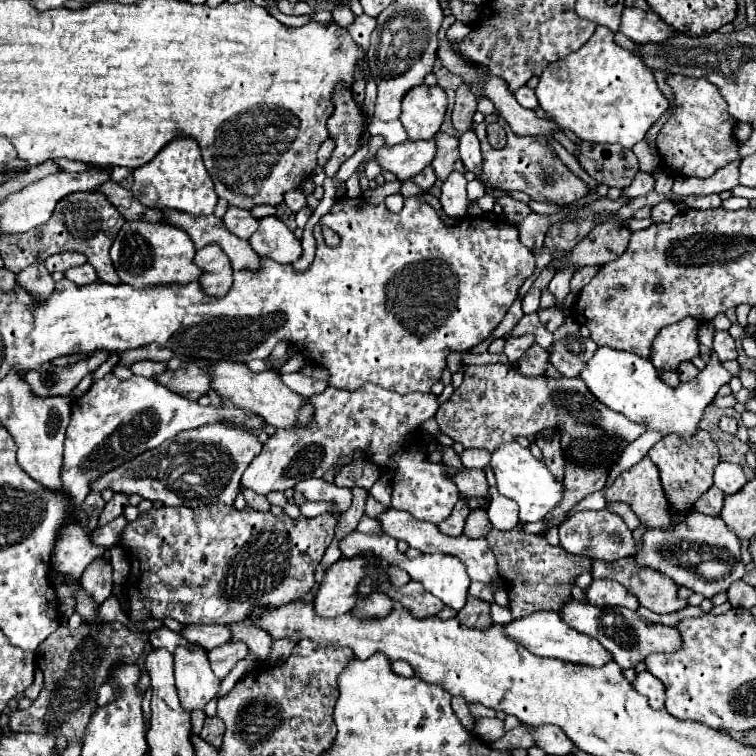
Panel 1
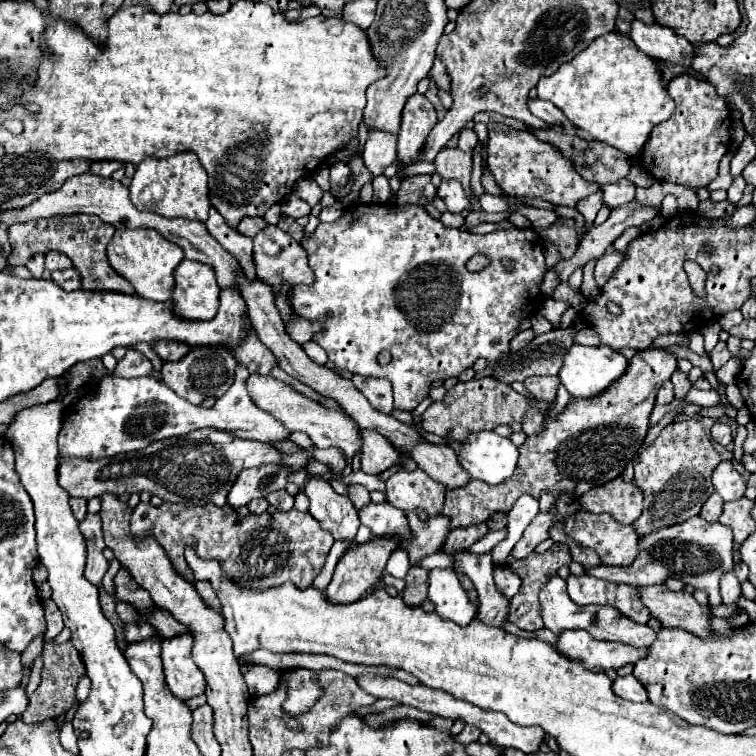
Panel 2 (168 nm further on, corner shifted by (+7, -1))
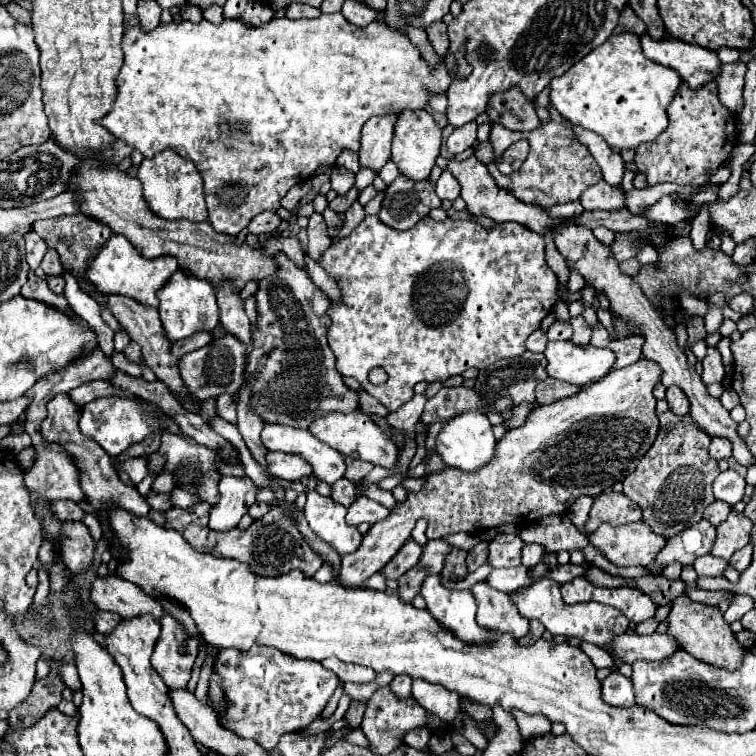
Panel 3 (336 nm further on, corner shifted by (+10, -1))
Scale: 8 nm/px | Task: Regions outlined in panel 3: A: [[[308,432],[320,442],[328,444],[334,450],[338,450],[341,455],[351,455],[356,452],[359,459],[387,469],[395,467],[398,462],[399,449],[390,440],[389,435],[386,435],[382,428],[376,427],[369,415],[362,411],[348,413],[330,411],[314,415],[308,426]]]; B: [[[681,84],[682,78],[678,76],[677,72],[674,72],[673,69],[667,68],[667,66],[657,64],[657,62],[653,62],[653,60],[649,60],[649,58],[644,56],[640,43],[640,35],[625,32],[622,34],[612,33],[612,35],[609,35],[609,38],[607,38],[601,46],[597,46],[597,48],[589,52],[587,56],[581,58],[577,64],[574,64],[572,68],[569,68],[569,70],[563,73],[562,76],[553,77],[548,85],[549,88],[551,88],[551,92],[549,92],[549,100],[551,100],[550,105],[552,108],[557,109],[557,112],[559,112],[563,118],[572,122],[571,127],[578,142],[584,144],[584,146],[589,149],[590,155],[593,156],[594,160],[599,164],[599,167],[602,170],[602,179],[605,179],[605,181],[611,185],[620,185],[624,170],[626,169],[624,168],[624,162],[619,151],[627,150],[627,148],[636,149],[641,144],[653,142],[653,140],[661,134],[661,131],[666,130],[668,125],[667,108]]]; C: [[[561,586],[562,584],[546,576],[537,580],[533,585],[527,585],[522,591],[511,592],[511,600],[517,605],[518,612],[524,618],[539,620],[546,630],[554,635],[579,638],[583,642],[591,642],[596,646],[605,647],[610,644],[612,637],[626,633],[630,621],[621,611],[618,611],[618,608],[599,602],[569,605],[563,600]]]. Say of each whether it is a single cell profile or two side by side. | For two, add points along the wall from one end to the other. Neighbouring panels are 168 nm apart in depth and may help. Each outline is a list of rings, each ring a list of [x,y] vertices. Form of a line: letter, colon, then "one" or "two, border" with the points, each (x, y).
A: one
B: two, border (572, 124), (578, 123), (585, 128), (591, 129), (618, 151)
C: one

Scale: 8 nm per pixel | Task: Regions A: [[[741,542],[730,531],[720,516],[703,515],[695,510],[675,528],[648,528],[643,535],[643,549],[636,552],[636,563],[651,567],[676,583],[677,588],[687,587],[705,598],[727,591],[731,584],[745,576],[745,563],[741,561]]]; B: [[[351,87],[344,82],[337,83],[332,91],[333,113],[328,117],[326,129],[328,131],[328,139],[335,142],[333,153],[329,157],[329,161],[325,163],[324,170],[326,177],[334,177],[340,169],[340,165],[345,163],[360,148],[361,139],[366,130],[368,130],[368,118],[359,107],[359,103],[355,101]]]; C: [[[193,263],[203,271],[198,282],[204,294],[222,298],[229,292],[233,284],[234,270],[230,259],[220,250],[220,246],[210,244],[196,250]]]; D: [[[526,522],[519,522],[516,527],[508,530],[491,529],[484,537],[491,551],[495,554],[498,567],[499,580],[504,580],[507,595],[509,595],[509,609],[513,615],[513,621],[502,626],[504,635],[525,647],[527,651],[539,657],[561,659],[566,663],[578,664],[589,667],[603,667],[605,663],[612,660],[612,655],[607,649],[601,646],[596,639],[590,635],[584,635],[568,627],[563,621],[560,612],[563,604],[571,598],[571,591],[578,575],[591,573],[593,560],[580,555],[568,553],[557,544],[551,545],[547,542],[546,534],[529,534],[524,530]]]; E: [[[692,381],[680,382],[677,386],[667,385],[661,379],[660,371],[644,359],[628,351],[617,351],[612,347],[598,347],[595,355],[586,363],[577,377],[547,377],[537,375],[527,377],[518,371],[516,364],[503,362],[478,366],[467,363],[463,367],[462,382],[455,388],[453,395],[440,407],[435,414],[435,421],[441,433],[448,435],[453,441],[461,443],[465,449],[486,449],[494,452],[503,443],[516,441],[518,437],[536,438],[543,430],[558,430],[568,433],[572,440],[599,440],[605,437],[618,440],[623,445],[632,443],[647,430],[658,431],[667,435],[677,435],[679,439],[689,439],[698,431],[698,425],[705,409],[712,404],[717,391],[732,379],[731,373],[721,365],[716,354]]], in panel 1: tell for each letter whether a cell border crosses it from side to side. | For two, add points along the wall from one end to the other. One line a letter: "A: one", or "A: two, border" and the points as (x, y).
A: one
B: one
C: one
D: two, border (559, 612), (539, 610), (522, 617), (513, 618)
E: two, border (577, 376), (604, 405), (648, 429)

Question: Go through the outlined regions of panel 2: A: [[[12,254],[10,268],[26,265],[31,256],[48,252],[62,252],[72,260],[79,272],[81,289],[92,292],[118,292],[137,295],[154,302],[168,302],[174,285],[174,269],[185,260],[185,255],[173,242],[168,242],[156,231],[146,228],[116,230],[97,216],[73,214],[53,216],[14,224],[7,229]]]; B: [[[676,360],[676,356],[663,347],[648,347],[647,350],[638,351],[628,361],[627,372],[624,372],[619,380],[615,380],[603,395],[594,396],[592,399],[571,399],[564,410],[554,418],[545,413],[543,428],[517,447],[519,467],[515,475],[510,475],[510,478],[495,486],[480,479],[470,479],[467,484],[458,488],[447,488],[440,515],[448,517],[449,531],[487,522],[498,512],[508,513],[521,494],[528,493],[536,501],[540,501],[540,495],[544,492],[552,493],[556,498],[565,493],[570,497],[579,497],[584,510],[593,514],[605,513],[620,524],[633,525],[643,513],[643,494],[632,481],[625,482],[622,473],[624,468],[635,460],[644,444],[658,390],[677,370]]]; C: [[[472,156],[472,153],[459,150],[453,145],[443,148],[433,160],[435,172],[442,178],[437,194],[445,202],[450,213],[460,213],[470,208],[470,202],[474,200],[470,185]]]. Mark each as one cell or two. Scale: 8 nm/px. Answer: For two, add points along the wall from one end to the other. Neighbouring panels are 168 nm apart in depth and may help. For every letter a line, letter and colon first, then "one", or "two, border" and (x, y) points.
A: two, border (116, 230), (107, 244), (106, 256), (109, 264), (127, 281), (136, 294)
B: two, border (621, 477), (619, 476), (606, 483), (601, 483), (579, 497)
C: two, border (442, 179), (455, 179), (461, 185), (465, 196), (470, 201)

